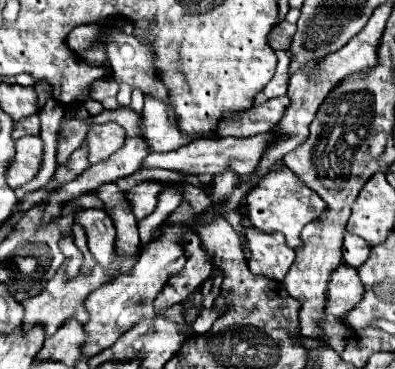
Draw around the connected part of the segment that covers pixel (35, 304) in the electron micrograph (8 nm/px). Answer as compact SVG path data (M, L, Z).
M99 265L93 269L93 275L79 273L71 281L65 277L65 273L57 271L57 275L47 281L47 285L43 287L43 291L39 295L21 302L25 311L21 330L28 331L35 323L41 323L45 327L45 335L51 337L57 331L57 327L61 327L69 317L75 317L77 321L83 321L83 325L85 325L89 321L89 313L85 311L85 299L89 297L89 293L100 287L101 283L105 283L107 277L109 277L109 273L105 269L99 269Z

